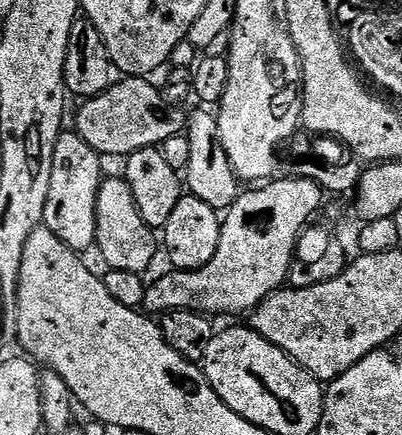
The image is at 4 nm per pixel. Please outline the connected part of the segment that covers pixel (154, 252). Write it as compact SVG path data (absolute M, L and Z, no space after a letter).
M103 178L96 197L96 246L108 260L111 271L124 269L124 273L142 275L160 255L160 243L155 228L149 227L136 209L136 197L125 179Z

